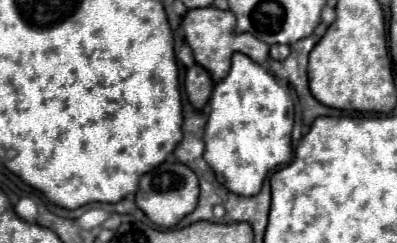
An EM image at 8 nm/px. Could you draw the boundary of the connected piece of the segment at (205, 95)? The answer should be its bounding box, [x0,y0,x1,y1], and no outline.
[184,64,214,110]

